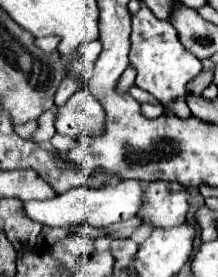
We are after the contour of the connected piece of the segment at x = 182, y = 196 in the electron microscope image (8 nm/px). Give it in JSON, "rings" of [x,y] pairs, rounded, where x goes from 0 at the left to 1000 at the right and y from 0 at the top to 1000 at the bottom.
{"rings":[[[697,653],[679,661],[679,747],[651,791],[706,819],[780,819],[862,783],[872,697],[817,653]]]}

